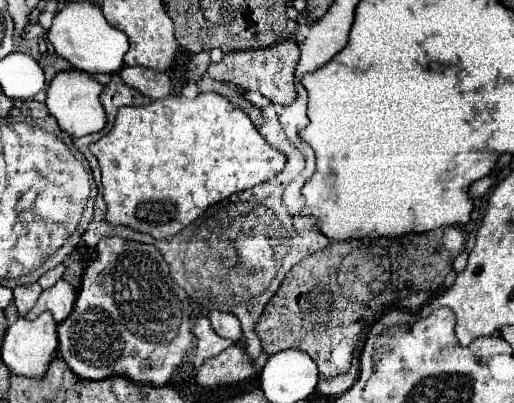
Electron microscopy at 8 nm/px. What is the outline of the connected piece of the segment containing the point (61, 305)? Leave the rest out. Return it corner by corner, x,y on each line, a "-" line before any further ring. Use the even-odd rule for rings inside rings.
61,280
53,288
41,292
37,304
29,310
27,318
33,320
41,312
51,312
55,322
63,322
71,314
73,306
75,306
75,290
73,290
73,286
69,282

